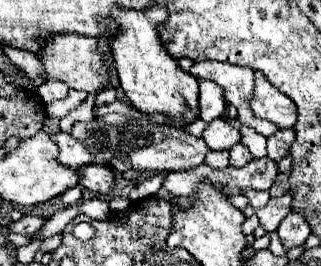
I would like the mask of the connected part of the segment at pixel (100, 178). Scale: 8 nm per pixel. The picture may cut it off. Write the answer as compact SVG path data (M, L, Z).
M90 164L80 168L80 186L94 190L98 194L108 194L114 188L112 168L100 164Z

